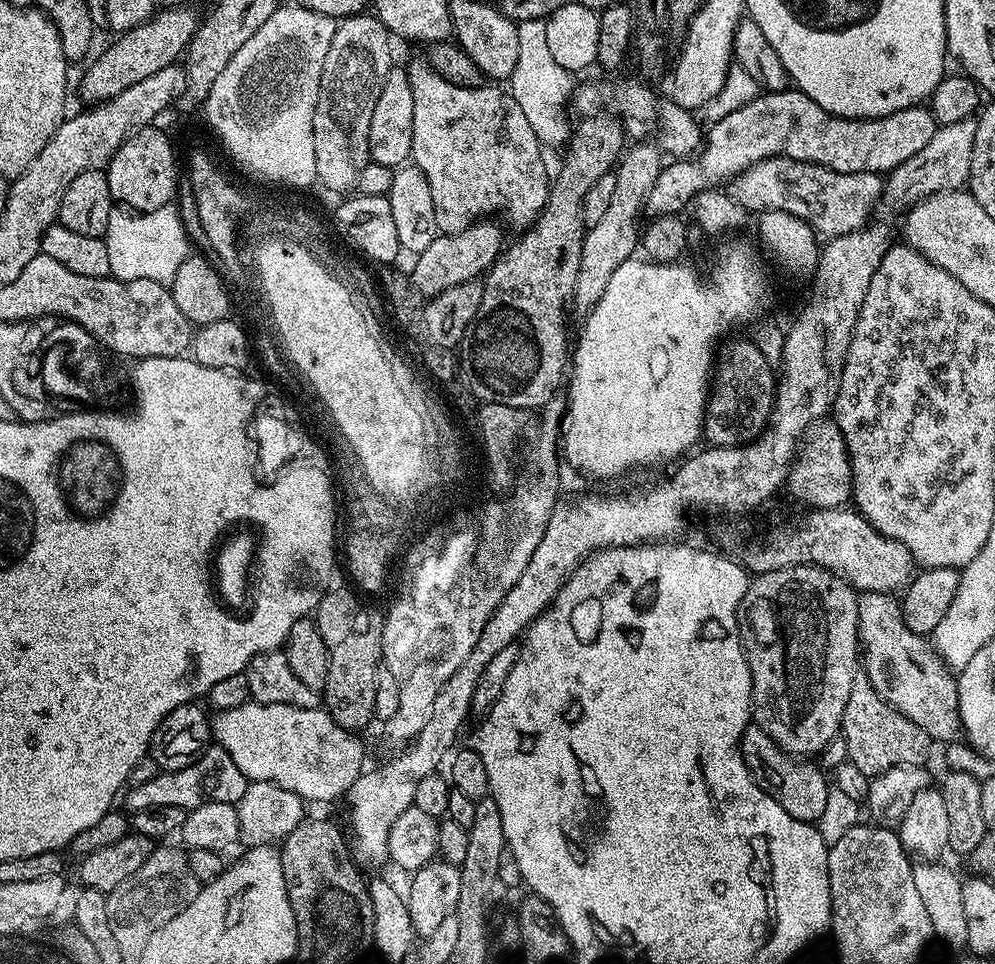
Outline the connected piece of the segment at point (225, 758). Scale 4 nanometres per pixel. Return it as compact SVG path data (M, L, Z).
M209 746L204 749L203 756L186 766L186 770L160 772L150 778L150 782L142 782L142 786L129 787L123 793L122 801L129 813L146 810L146 806L182 806L185 810L191 810L202 806L204 802L236 804L242 794L246 794L249 783L225 748Z

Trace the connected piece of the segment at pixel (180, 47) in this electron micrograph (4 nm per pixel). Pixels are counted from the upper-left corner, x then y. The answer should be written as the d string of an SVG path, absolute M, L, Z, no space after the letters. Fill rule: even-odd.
M168 8L165 12L157 11L147 24L115 37L116 41L89 66L80 80L80 96L88 102L103 102L112 96L130 90L134 82L158 74L158 70L173 67L176 59L185 55L188 43L196 33L198 15L192 8Z

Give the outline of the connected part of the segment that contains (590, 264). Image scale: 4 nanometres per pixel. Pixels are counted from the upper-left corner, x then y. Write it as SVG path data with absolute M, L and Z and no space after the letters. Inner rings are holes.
M636 142L621 155L615 169L614 194L610 198L610 207L598 222L594 222L585 231L582 242L582 262L578 266L578 278L574 286L572 303L575 311L581 314L591 312L602 298L606 286L610 286L610 278L622 262L633 259L637 255L638 245L642 240L642 219L640 212L645 211L644 203L654 190L654 182L658 182L658 174L666 163L665 153L655 142ZM632 148L632 149L631 149Z

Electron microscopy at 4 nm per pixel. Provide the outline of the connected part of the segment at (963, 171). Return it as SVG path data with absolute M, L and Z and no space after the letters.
M975 119L950 122L937 127L934 138L926 147L918 150L914 158L906 158L902 166L892 169L884 180L883 203L892 208L907 210L920 200L930 198L939 192L955 192L963 189L968 182L970 162L974 158Z

